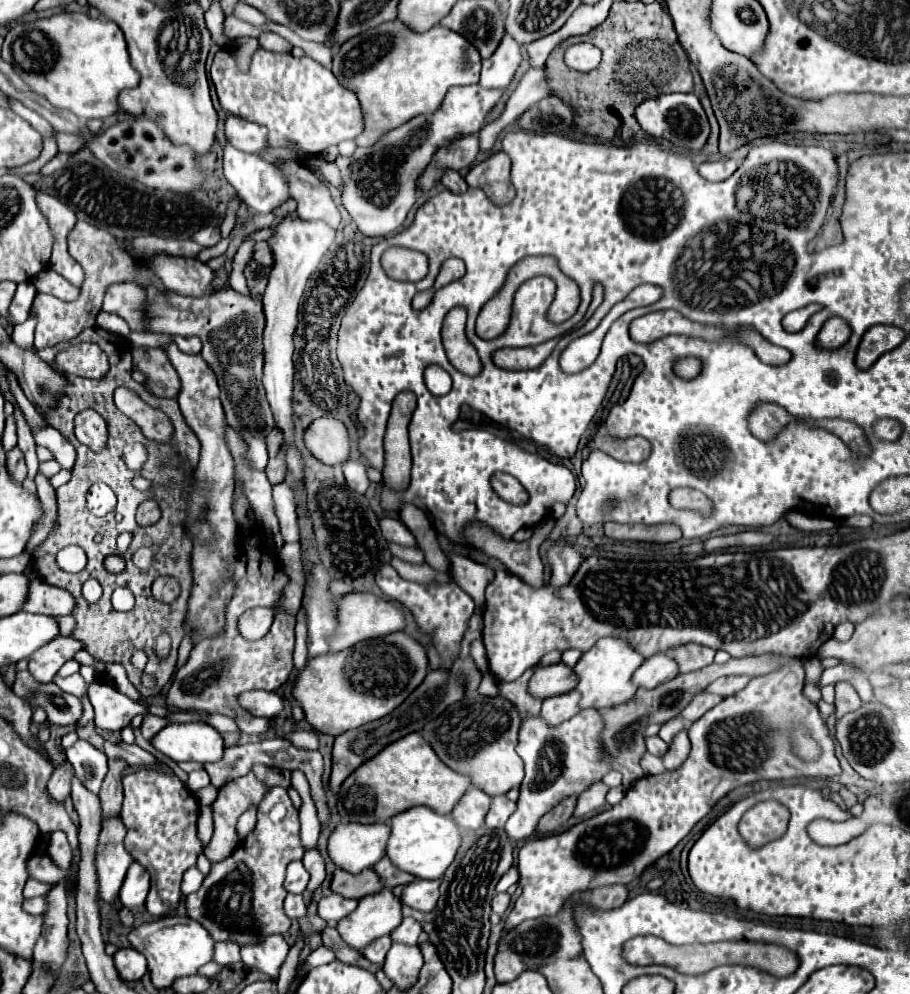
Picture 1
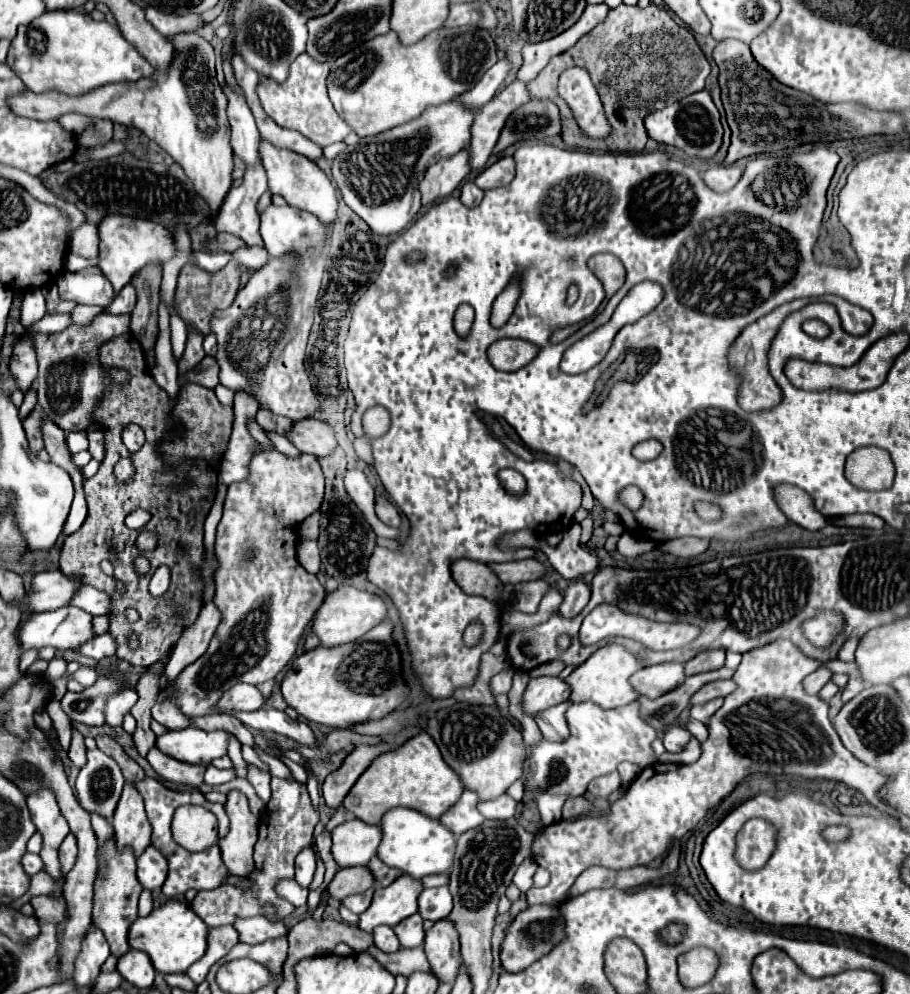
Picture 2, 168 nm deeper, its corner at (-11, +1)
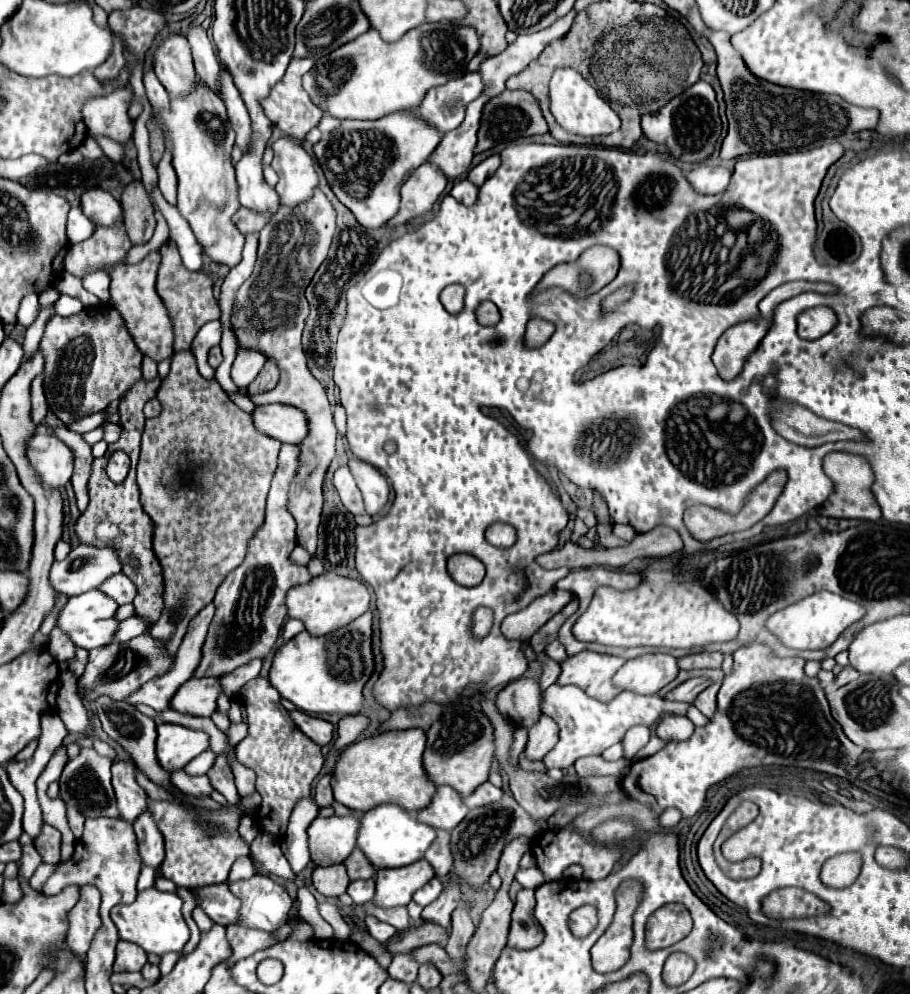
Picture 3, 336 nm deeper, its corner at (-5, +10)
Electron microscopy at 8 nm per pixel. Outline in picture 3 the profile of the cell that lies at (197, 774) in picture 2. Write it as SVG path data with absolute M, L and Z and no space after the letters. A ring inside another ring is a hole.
M174 770L170 772L170 780L178 790L192 796L210 796L212 792L212 784L208 776L190 776L184 770Z

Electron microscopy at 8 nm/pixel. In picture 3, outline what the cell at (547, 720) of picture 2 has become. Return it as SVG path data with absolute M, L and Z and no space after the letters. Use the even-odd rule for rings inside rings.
M542 714L540 720L530 728L526 754L532 760L542 760L542 756L548 754L556 742L558 742L558 724L550 716Z

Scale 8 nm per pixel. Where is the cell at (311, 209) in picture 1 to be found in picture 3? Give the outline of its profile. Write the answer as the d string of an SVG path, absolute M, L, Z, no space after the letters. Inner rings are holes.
M284 136L272 144L274 160L272 168L280 176L276 192L280 202L286 206L298 206L314 196L318 188L318 174L310 154L302 148L300 142Z

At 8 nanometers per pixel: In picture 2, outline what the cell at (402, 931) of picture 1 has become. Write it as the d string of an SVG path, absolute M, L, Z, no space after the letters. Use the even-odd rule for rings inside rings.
M414 913L412 917L400 921L396 927L394 927L394 933L398 935L400 939L400 945L402 947L420 947L424 943L424 929L422 929L422 917L418 913Z

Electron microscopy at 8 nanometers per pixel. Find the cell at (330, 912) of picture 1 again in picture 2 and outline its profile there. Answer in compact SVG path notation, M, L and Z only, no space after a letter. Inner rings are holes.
M368 889L368 891L360 893L360 895L352 895L352 897L344 899L342 903L344 903L350 911L354 911L356 915L360 915L360 913L364 913L364 911L370 907L370 903L372 903L372 895L374 895L374 889Z

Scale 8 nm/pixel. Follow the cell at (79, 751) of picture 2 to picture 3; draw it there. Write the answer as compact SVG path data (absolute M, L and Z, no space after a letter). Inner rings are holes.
M70 672L60 674L60 692L58 692L58 716L62 718L70 734L84 734L88 728L88 712L76 694L76 678Z

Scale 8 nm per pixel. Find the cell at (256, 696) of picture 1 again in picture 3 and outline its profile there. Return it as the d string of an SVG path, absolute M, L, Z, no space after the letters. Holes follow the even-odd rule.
M190 678L174 694L170 706L190 716L212 716L220 694L224 694L224 690L218 678Z

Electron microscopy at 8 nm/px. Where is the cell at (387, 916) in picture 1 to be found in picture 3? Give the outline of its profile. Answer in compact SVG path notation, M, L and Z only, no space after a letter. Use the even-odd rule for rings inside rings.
M424 858L404 868L382 868L376 874L376 894L372 904L378 908L408 906L412 894L430 878L434 878L434 870Z

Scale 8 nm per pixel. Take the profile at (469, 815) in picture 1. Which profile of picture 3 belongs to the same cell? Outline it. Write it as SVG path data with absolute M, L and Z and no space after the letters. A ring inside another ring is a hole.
M438 786L438 794L432 798L428 808L418 812L418 820L434 828L452 830L462 822L466 814L468 814L468 808L462 796L450 786Z

